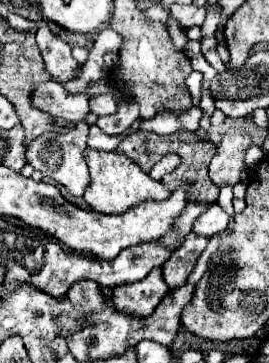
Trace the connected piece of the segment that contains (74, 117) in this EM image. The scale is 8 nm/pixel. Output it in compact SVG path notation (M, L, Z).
M41 83L33 91L33 107L43 113L51 113L53 119L79 123L89 113L89 87L91 85L77 95L71 95L61 83Z

